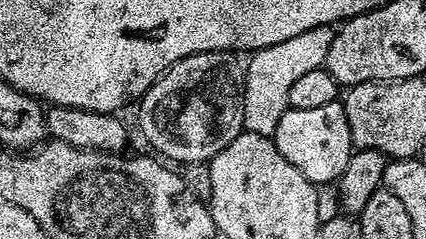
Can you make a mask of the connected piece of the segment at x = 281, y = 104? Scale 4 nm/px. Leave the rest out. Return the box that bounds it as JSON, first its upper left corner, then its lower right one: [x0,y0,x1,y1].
[243,26,332,138]

